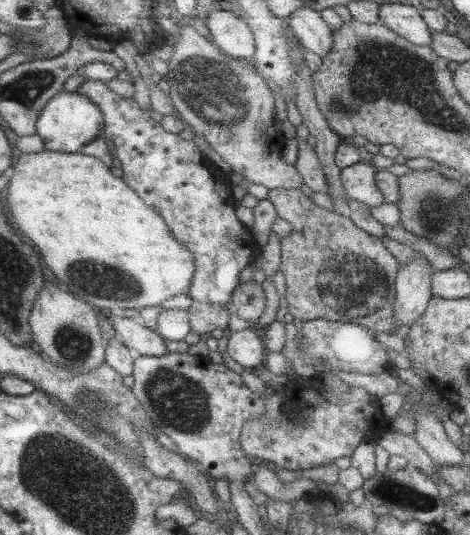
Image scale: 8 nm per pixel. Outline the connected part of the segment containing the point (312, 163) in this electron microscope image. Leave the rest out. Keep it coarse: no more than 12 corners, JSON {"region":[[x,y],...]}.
{"region":[[297,141],[295,167],[304,190],[329,194],[314,147]]}

